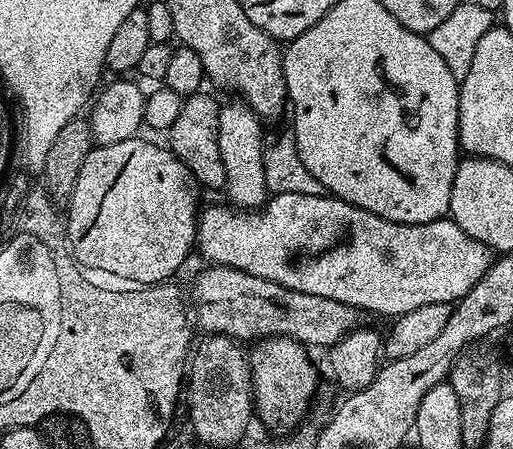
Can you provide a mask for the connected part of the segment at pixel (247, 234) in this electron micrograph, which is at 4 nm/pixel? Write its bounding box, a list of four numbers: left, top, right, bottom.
[197,192,493,316]

